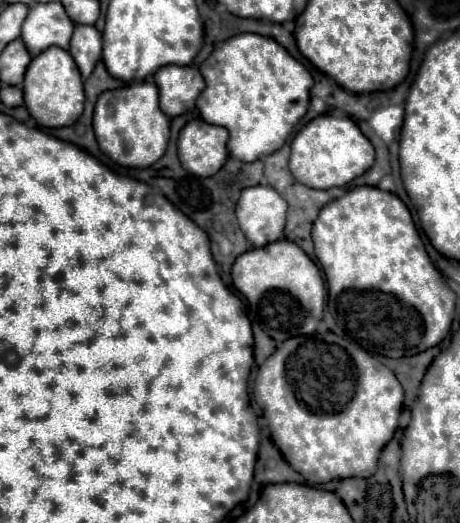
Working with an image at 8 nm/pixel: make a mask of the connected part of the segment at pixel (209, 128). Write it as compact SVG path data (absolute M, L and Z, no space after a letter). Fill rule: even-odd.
M203 119L189 121L177 141L179 161L193 175L211 177L227 159L227 129L205 123Z

